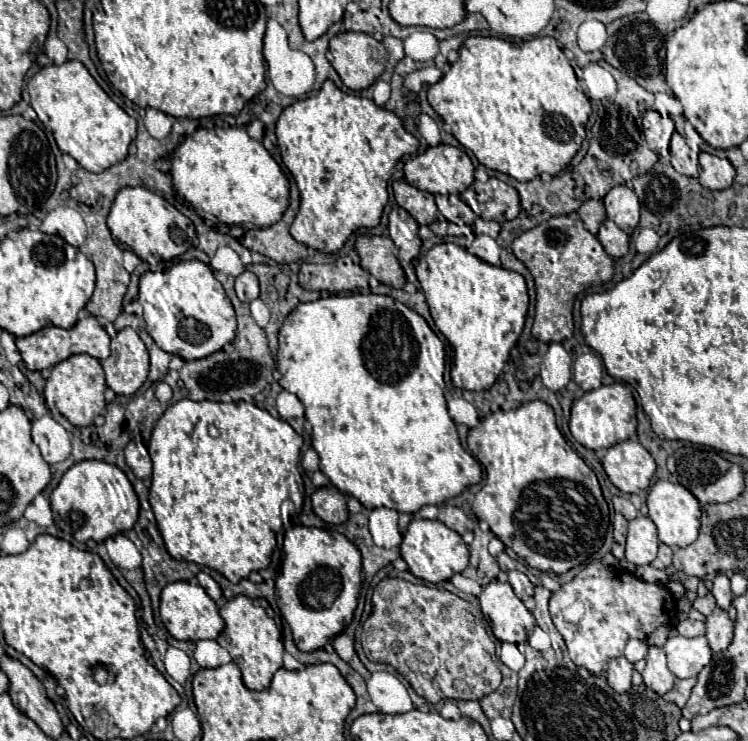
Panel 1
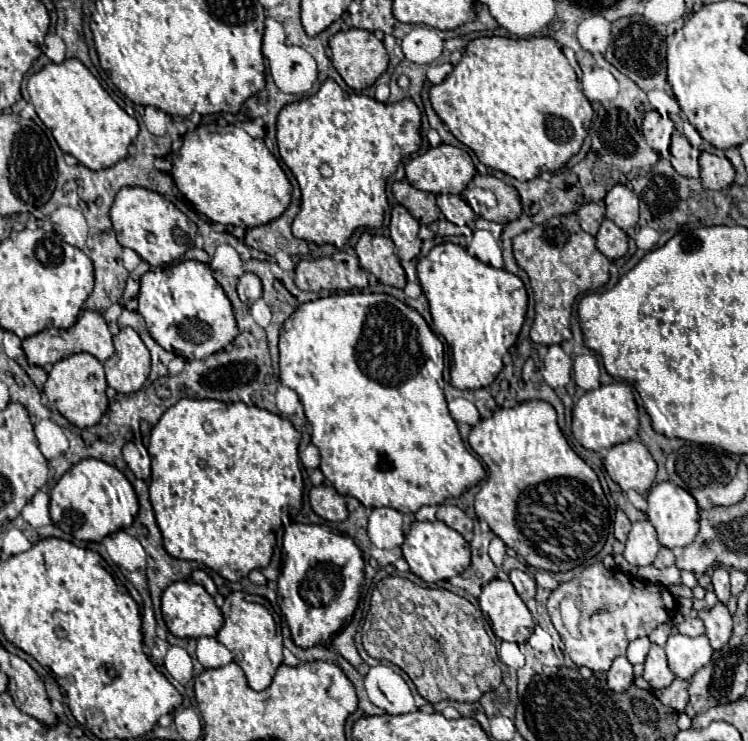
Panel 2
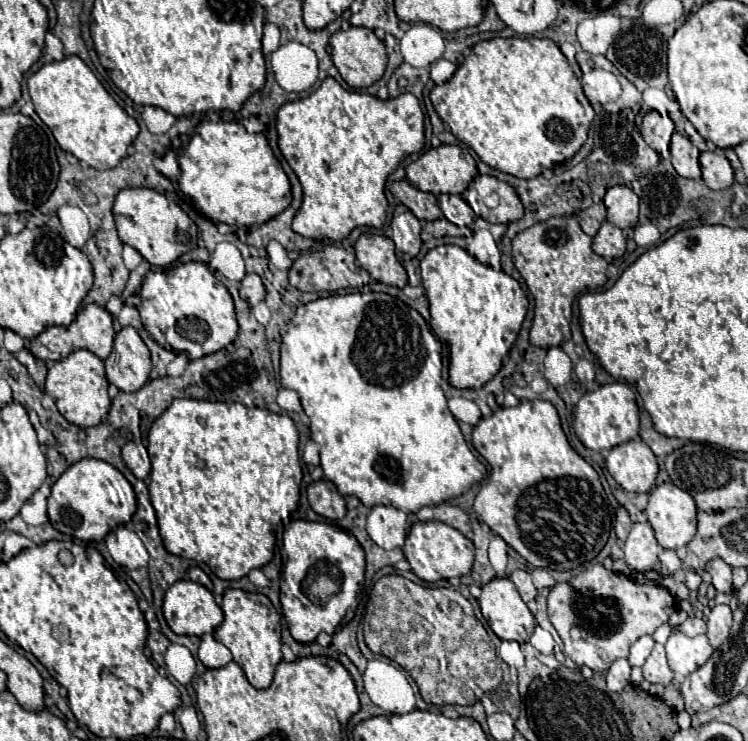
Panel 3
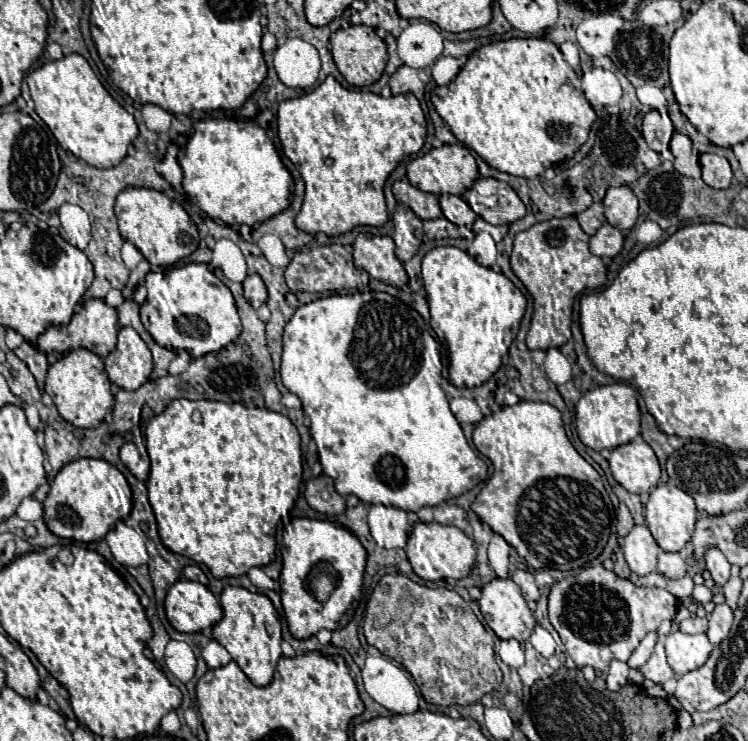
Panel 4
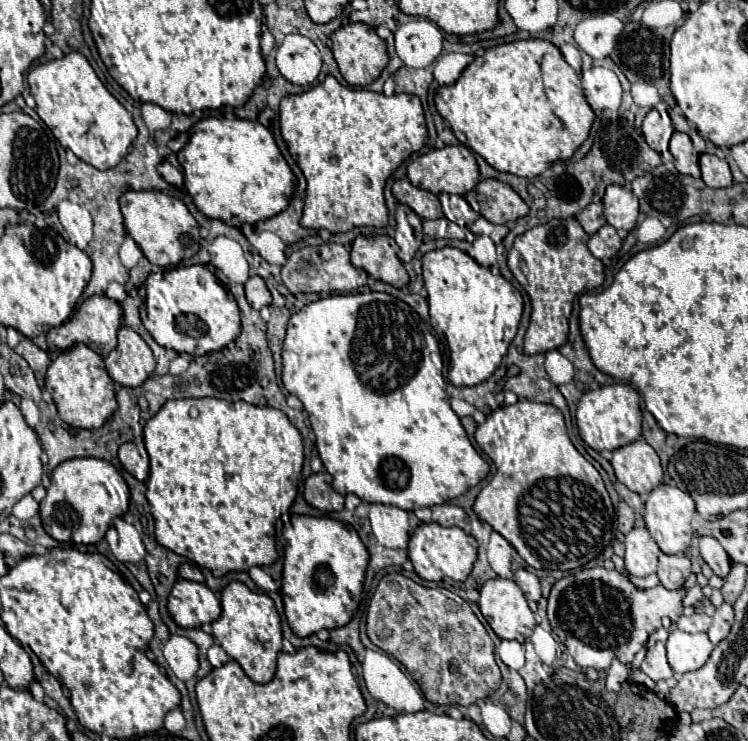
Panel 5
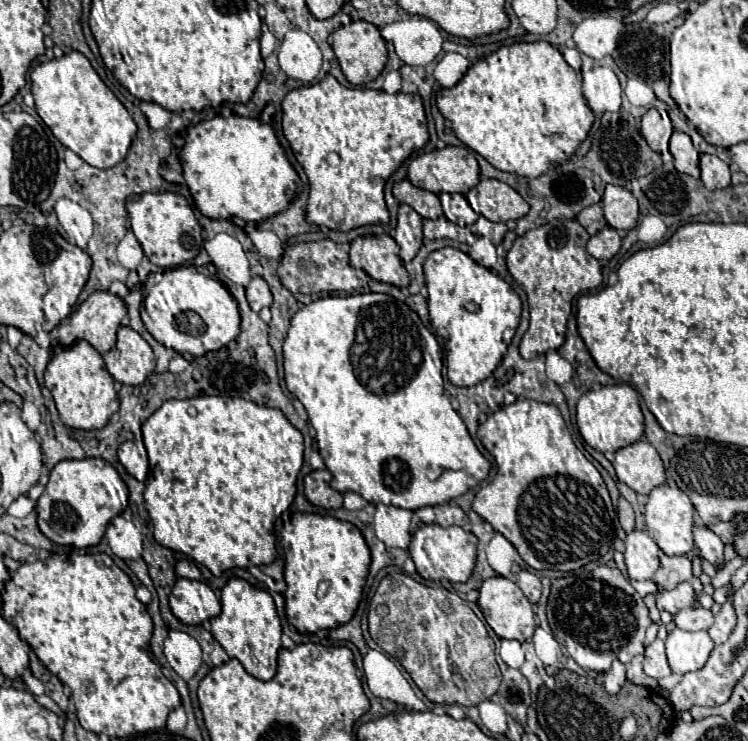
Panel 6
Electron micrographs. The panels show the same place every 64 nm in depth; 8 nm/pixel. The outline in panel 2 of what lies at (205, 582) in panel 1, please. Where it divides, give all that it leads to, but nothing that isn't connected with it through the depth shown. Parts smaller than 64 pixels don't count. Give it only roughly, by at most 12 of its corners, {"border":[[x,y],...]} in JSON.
{"border":[[194,570],[192,580],[204,586],[210,596],[218,590],[204,570]]}

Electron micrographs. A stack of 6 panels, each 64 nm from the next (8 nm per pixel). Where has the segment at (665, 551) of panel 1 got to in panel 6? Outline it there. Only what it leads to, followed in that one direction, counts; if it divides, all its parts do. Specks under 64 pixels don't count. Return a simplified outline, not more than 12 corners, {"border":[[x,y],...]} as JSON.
{"border":[[660,556],[654,582],[676,588],[692,578],[688,556]]}

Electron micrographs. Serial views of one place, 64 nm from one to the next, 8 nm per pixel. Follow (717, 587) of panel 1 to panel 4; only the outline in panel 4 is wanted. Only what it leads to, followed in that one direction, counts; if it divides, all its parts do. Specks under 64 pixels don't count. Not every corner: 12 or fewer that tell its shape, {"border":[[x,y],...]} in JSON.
{"border":[[706,548],[704,560],[716,584],[730,578],[730,562],[718,548]]}

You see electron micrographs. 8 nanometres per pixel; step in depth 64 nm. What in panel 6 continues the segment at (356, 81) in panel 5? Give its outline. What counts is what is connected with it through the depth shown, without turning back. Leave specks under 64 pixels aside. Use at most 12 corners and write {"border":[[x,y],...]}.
{"border":[[356,20],[332,34],[350,84],[376,80],[388,62],[374,24]]}

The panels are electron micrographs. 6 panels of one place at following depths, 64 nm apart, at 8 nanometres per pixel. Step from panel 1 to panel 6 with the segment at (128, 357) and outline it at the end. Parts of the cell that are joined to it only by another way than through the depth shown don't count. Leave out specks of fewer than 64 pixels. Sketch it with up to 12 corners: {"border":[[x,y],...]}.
{"border":[[128,326],[104,354],[112,378],[142,384],[156,368],[150,344]]}

